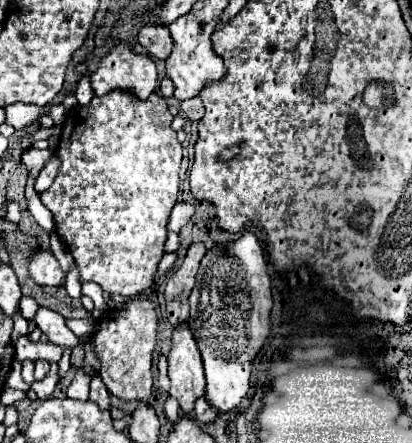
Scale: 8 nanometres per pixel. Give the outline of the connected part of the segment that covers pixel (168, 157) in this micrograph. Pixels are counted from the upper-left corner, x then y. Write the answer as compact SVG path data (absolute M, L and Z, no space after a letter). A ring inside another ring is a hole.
M114 90L102 98L94 98L90 106L74 106L66 112L66 120L62 126L62 134L60 134L60 142L58 142L58 150L56 154L62 160L62 168L60 174L56 176L54 184L40 194L42 204L54 214L54 222L56 222L56 234L64 240L68 252L74 256L74 262L80 268L80 280L86 282L96 282L102 286L102 290L110 296L126 296L132 298L136 294L142 294L144 290L148 290L154 284L154 276L158 270L158 262L164 256L164 242L168 238L168 218L170 218L170 210L176 204L178 198L178 172L180 172L180 162L182 162L182 144L176 140L176 132L170 128L172 124L172 114L168 112L168 104L160 94L152 94L148 100L138 100L134 96L130 96L130 92L120 92Z

